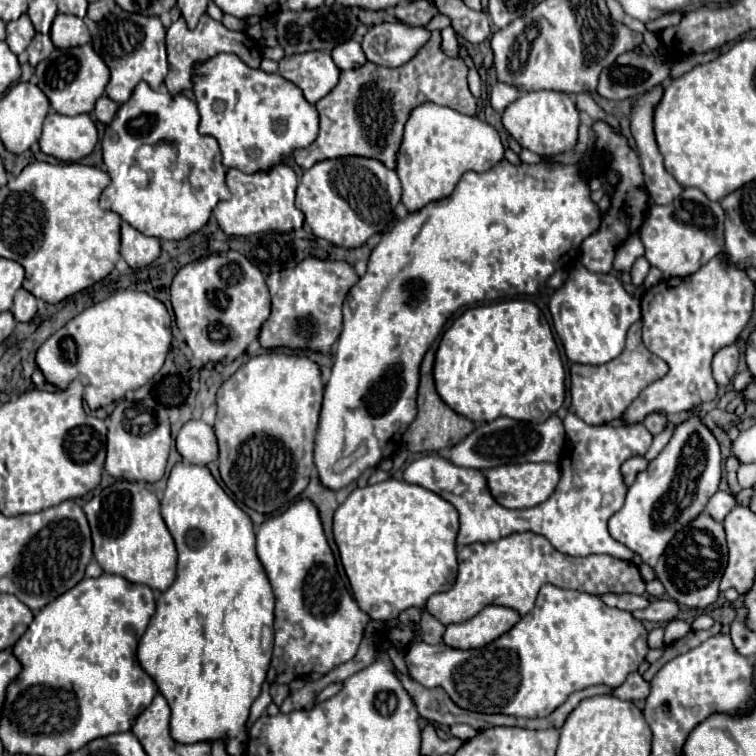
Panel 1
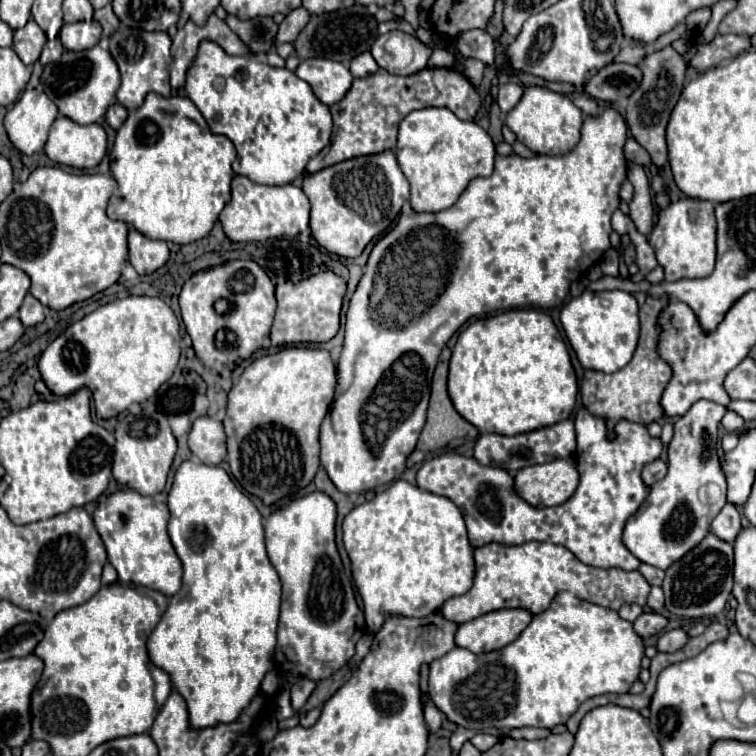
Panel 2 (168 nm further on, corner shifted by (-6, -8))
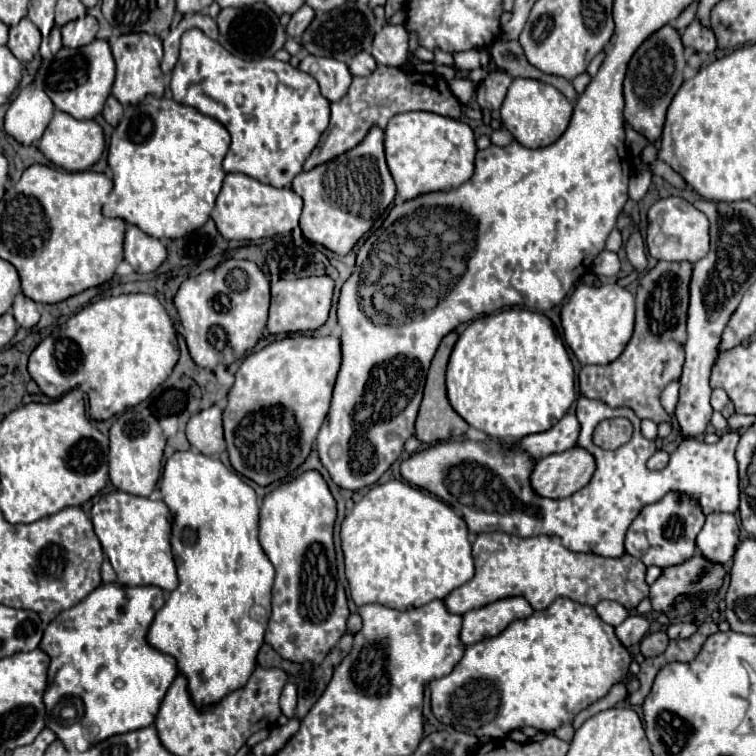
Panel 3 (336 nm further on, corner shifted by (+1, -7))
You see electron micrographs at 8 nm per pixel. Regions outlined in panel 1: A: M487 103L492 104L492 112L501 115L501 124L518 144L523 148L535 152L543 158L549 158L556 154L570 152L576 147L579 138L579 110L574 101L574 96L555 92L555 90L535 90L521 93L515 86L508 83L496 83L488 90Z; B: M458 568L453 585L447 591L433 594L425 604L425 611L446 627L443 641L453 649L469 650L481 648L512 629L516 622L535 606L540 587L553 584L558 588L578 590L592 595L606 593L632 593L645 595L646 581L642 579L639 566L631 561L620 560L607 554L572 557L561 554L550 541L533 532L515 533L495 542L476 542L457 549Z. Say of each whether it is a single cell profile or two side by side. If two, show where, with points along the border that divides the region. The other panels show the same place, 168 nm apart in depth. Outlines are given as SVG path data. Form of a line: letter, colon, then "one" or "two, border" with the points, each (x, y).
A: two, border (521, 95), (510, 104), (500, 114)
B: two, border (520, 617), (511, 607), (491, 604), (486, 605), (465, 621), (450, 623), (446, 627)

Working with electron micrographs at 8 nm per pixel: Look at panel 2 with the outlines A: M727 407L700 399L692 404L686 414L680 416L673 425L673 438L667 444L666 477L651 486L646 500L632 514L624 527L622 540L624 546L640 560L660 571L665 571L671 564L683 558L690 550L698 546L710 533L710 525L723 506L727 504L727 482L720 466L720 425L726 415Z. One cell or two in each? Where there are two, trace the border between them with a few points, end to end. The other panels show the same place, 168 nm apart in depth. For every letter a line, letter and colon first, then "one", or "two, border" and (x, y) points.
A: one

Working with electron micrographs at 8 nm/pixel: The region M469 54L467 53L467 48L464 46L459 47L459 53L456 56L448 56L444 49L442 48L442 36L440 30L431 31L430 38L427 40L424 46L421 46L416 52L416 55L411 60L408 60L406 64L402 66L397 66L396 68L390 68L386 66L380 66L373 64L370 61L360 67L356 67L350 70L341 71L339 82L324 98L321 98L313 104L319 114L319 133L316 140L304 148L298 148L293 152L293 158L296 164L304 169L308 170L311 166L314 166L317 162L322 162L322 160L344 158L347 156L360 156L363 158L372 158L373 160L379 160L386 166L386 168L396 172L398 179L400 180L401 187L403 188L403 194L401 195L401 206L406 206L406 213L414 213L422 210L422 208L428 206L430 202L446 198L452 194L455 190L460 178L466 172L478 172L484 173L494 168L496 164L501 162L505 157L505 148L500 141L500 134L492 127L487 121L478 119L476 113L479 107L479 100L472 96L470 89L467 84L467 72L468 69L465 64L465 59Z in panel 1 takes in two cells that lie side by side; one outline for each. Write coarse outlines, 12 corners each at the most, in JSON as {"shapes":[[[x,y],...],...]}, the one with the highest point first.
{"shapes":[[[441,31],[402,66],[341,71],[313,104],[306,171],[360,156],[395,171],[404,128],[425,102],[465,116],[467,48]],[[433,102],[410,113],[395,172],[414,213],[505,157],[495,127]]]}

